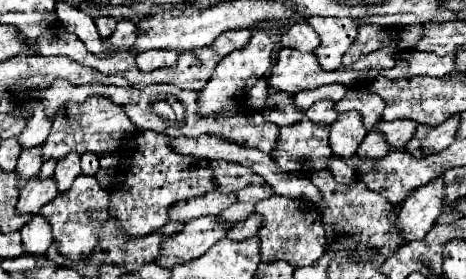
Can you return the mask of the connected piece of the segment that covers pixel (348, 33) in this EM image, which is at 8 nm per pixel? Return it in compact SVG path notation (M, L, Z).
M308 18L306 20L320 36L320 46L314 54L324 70L336 70L342 66L342 54L354 42L358 34L358 22L352 18Z

